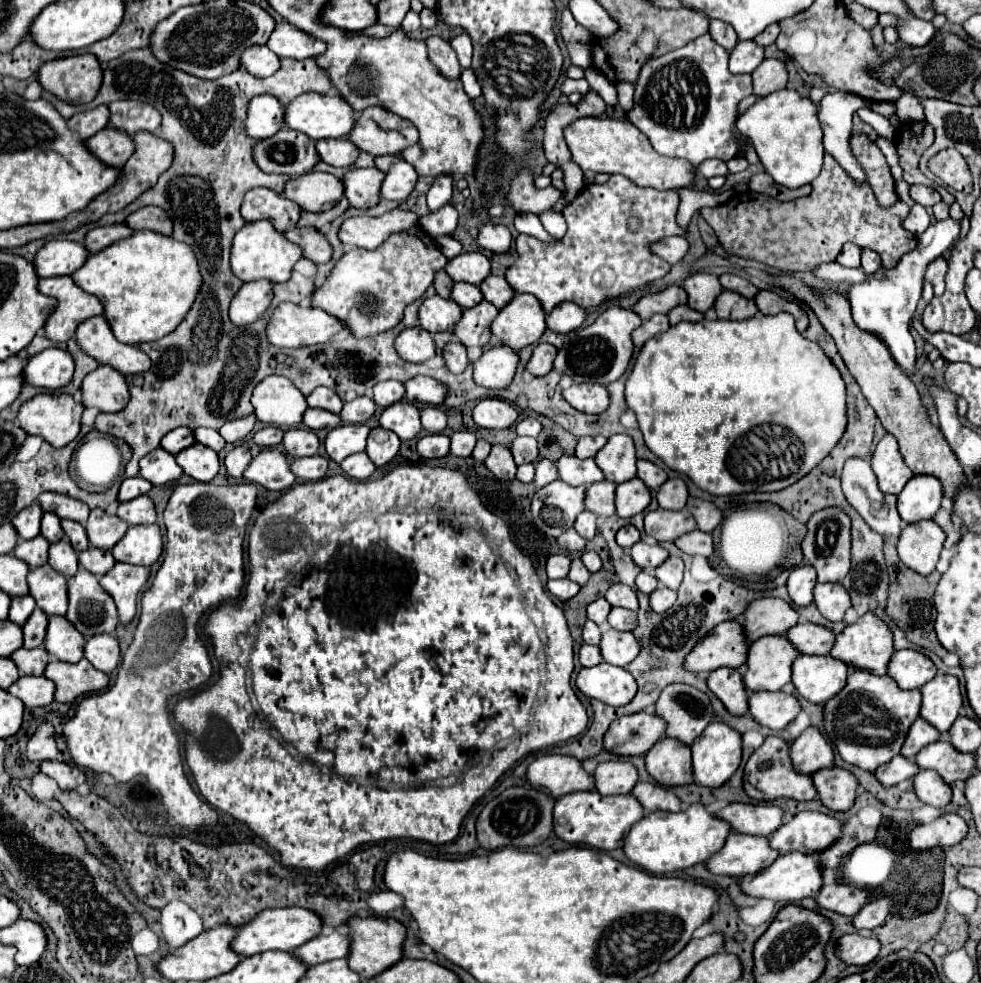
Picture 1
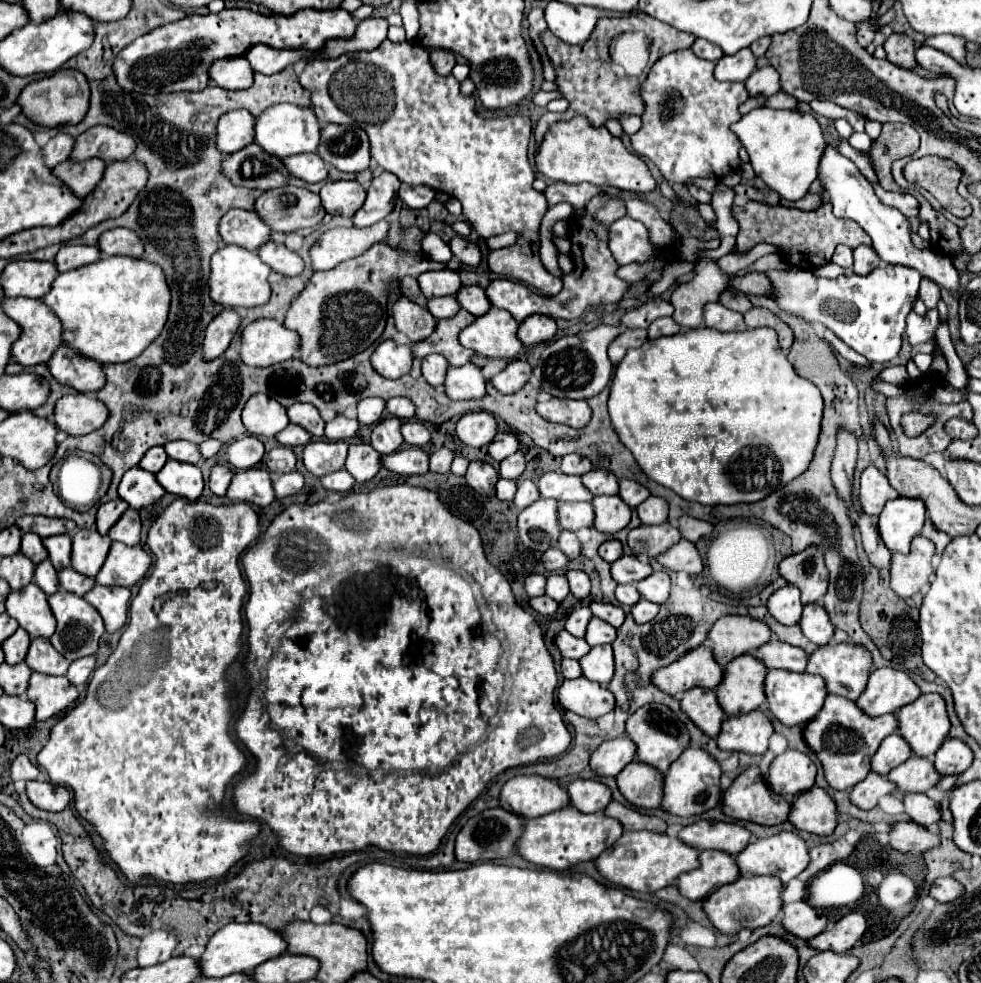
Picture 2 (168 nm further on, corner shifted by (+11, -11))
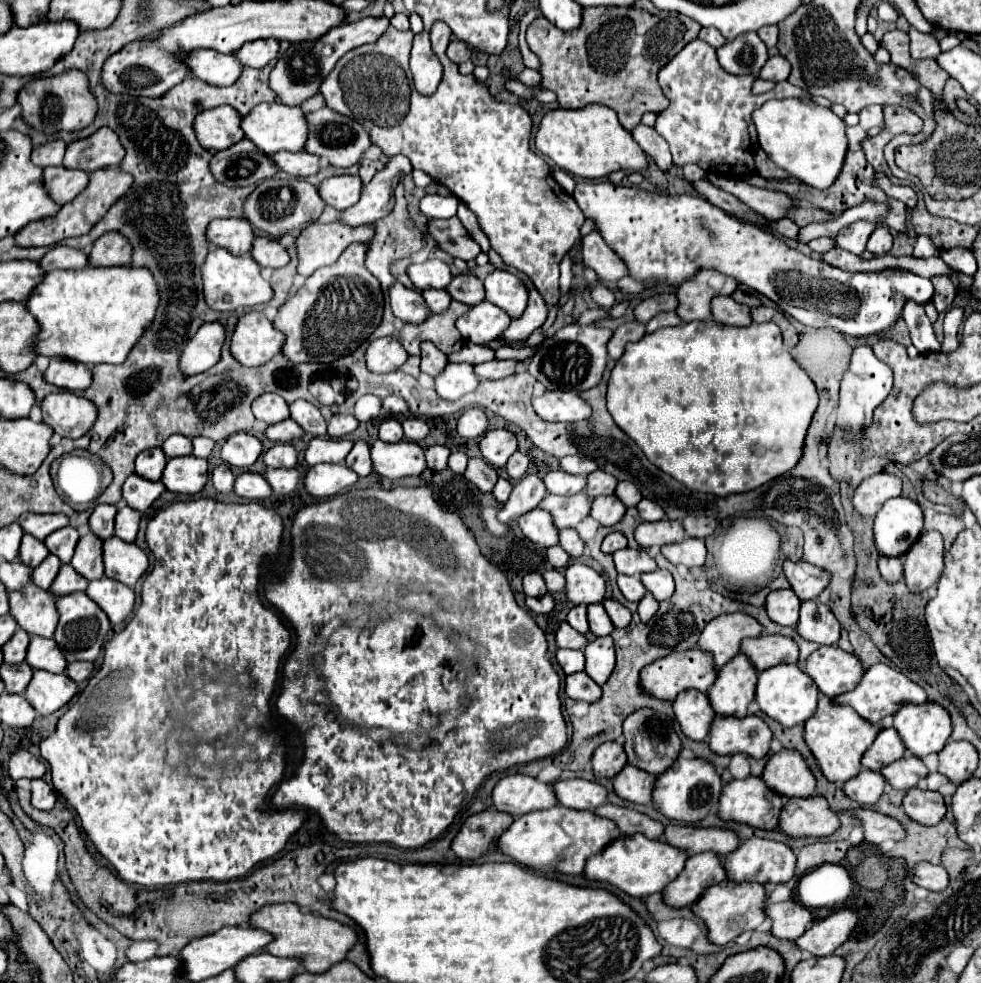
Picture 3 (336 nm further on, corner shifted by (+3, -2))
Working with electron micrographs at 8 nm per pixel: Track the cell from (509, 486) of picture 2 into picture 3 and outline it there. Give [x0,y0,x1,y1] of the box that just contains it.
[493,479,511,503]

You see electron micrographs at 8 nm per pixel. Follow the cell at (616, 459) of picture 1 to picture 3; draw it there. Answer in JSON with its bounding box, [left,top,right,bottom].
[585,469,617,499]

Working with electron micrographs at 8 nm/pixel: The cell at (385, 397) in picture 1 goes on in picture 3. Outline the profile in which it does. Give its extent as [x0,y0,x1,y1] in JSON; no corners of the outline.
[353,395,381,423]

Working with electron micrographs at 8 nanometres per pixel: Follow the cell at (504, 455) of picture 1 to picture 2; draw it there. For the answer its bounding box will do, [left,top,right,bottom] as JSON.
[465,460,499,496]

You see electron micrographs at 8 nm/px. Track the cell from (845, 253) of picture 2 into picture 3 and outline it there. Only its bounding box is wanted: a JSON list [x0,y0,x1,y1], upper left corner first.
[837,219,875,255]

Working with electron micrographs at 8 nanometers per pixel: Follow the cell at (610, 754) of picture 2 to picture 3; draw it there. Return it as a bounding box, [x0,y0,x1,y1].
[591,741,627,779]

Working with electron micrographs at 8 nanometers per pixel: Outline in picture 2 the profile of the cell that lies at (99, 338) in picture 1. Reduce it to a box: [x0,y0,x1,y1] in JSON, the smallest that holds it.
[49,344,105,392]

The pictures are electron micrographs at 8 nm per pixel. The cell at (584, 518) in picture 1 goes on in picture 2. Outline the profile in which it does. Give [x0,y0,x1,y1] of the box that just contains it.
[557,530,581,560]

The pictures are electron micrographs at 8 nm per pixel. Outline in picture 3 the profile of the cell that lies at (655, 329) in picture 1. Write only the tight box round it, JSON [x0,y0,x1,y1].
[607,321,645,359]

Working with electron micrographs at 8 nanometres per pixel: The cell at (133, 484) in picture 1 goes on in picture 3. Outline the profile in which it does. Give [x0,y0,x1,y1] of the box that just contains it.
[89,505,117,539]

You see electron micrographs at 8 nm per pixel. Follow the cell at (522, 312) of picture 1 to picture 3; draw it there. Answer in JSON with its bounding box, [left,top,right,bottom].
[455,301,511,343]

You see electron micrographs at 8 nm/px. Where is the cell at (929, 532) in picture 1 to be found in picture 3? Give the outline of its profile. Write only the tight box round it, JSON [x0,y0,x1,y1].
[905,531,943,593]

